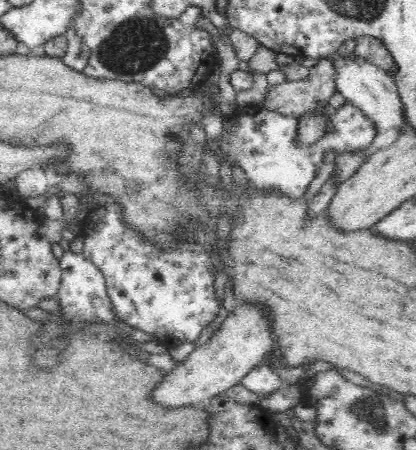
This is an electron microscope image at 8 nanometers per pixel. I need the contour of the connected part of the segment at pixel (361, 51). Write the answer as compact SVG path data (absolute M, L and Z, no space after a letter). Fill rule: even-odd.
M366 35L355 40L356 46L353 52L355 57L372 63L390 73L393 78L395 77L399 67L396 65L390 50L379 39Z

